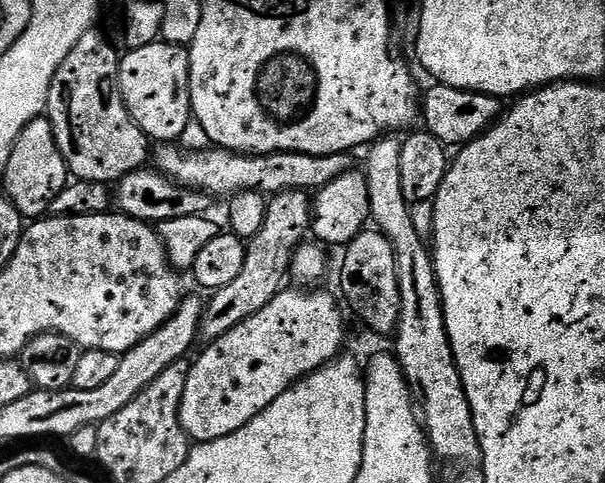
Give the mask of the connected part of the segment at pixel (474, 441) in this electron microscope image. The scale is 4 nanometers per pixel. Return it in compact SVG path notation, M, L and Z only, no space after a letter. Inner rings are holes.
M386 135L369 146L370 154L366 157L364 172L368 179L368 203L370 215L377 232L384 234L388 243L392 243L392 251L396 259L396 271L400 283L400 299L402 310L398 320L396 338L398 365L410 384L413 396L420 406L420 420L426 430L426 440L430 442L433 456L442 461L474 461L481 462L482 448L478 446L478 436L474 426L474 416L458 375L458 367L454 363L454 352L446 334L446 324L442 314L442 297L438 294L438 280L434 274L434 259L424 239L419 236L416 227L412 227L410 205L404 199L404 190L400 184L400 151L402 141L397 136Z

